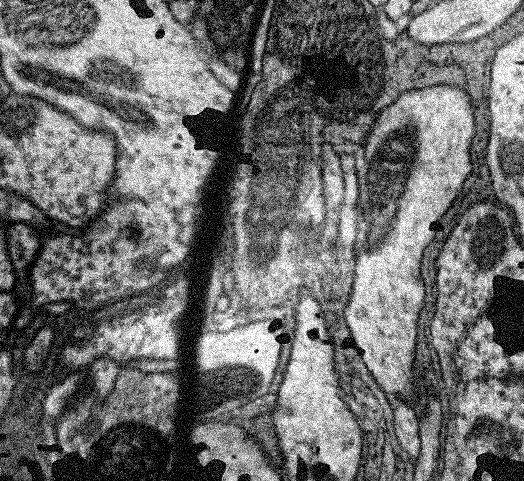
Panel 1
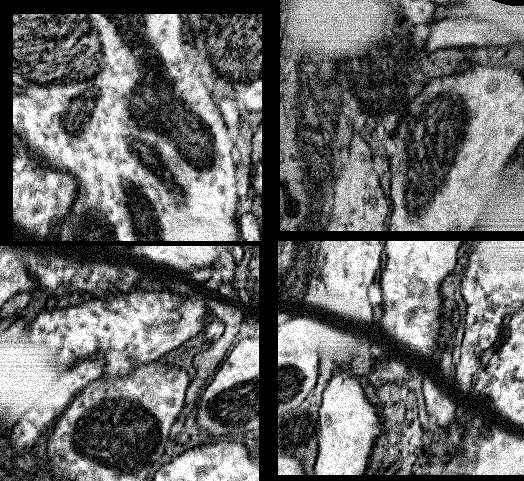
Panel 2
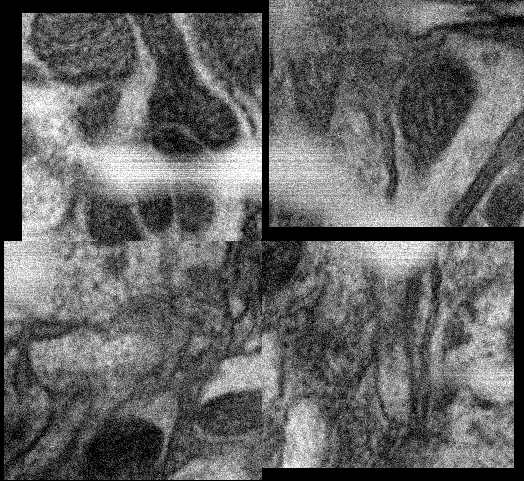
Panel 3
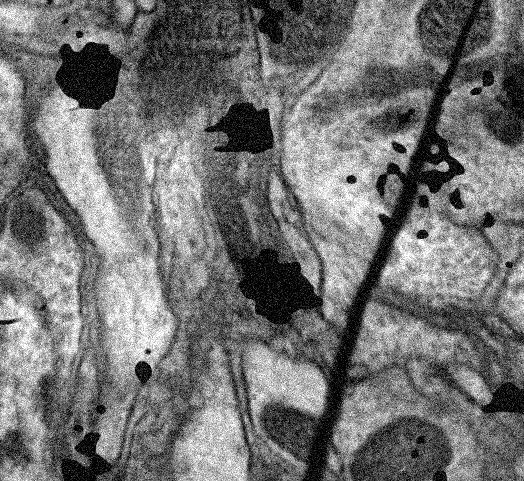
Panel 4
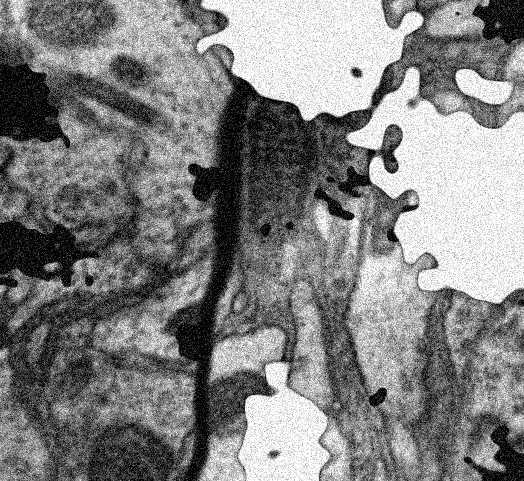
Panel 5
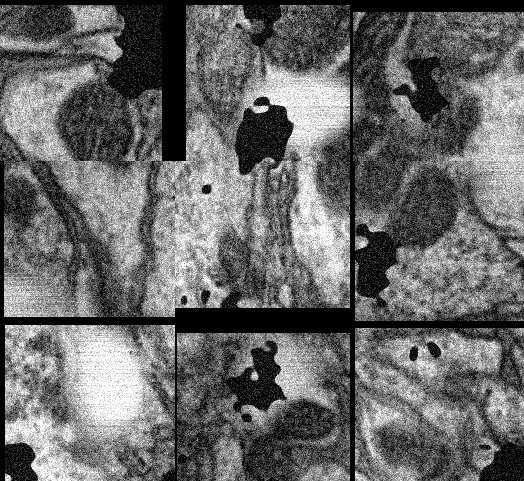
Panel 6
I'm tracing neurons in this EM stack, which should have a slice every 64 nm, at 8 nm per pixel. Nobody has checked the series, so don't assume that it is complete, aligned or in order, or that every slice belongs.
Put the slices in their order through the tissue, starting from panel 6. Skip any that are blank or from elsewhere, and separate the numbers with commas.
6, 3, 2, 4, 1, 5

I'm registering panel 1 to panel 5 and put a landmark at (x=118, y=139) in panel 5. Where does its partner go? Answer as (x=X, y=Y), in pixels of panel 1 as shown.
(x=108, y=137)

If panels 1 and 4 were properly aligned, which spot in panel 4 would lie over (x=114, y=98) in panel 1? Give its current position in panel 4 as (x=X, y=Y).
(x=421, y=101)

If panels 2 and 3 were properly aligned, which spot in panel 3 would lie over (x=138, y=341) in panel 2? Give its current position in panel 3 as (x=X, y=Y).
(x=130, y=358)

